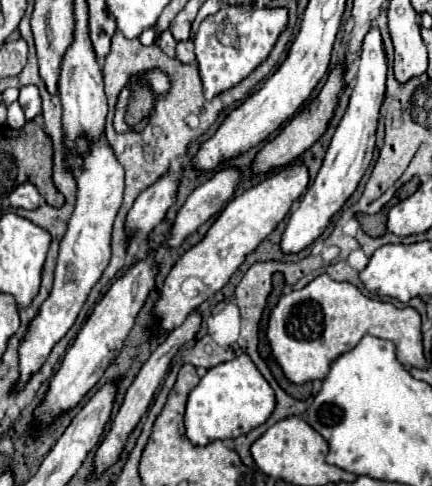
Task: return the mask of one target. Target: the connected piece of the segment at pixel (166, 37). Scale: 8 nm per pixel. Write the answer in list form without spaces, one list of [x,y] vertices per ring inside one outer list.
[[[167,30],[167,32],[163,32],[163,36],[161,36],[161,40],[159,40],[159,48],[169,56],[169,58],[175,58],[175,40],[173,40],[173,36],[171,36],[171,32]]]

